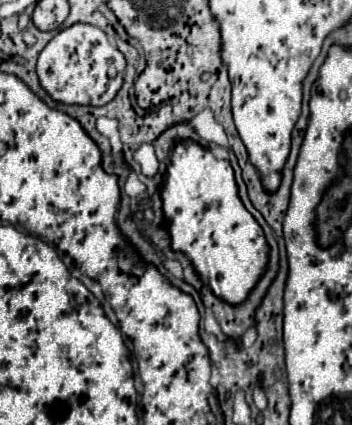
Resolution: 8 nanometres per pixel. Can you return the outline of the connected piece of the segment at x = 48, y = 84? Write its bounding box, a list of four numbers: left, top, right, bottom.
[36,24,126,106]

